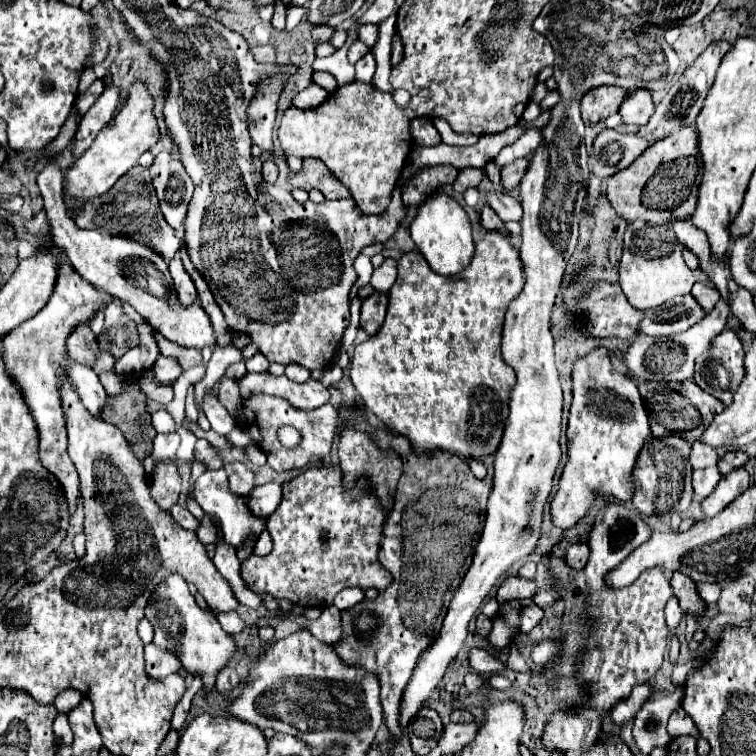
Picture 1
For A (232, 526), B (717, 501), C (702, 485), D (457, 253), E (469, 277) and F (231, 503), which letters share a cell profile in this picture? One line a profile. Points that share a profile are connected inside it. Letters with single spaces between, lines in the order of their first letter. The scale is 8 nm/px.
A F
B
C
D
E

